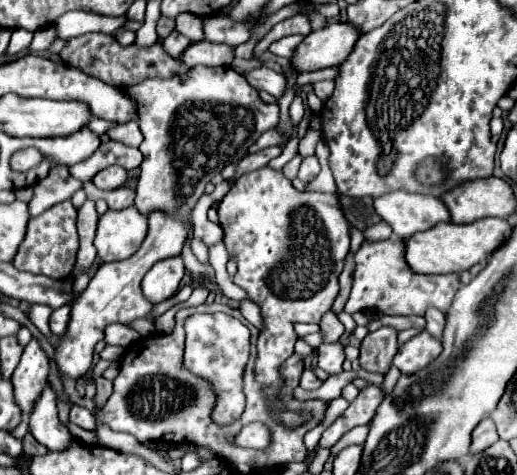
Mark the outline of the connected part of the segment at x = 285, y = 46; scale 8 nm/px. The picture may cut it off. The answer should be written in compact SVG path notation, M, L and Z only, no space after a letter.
M289 35L289 37L283 37L283 39L275 41L275 43L271 43L269 51L275 53L275 55L281 55L281 57L285 57L285 59L291 59L295 47L297 47L301 41L303 41L301 35Z

